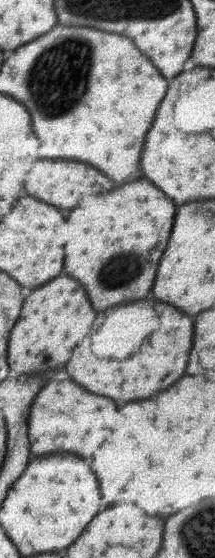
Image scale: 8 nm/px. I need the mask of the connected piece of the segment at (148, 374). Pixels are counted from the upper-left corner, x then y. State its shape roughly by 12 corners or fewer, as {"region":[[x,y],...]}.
{"region":[[153,303],[157,329],[125,361],[99,359],[91,335],[67,365],[73,381],[115,401],[147,399],[177,383],[193,321]]}

